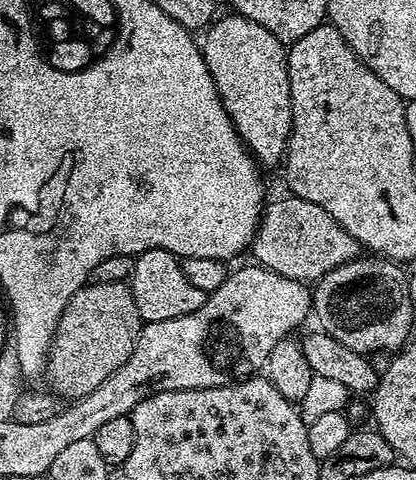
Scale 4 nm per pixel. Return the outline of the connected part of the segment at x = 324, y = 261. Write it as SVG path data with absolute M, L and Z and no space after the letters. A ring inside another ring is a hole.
M285 194L282 200L264 205L257 233L253 235L252 252L256 263L275 274L283 274L283 278L316 282L335 270L335 266L358 259L363 248L343 226L339 226L339 222L335 222L335 218L331 218L331 214L327 214L327 210L323 210L323 206Z

